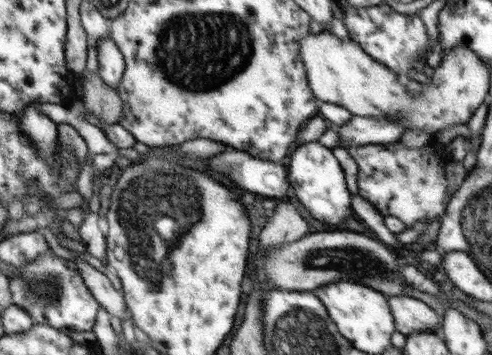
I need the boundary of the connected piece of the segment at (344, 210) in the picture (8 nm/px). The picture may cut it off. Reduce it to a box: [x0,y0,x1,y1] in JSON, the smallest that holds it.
[287,142,353,226]

